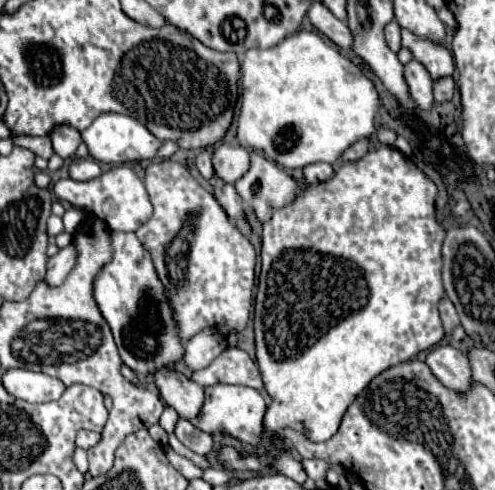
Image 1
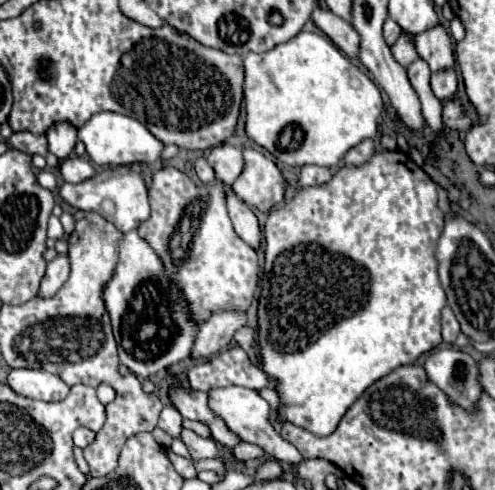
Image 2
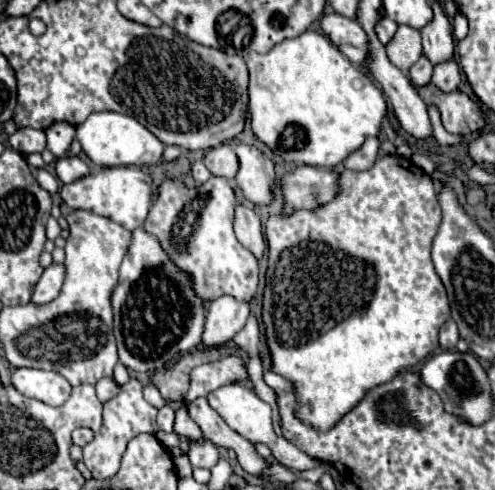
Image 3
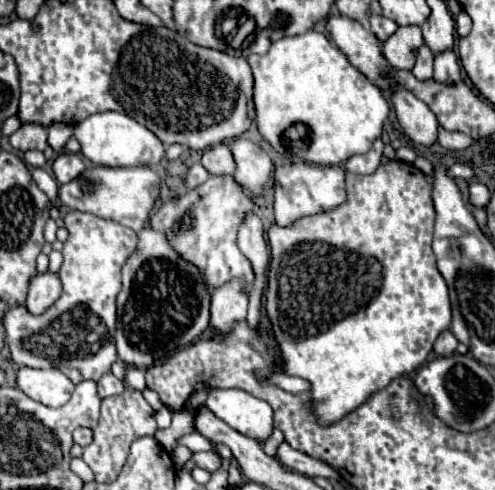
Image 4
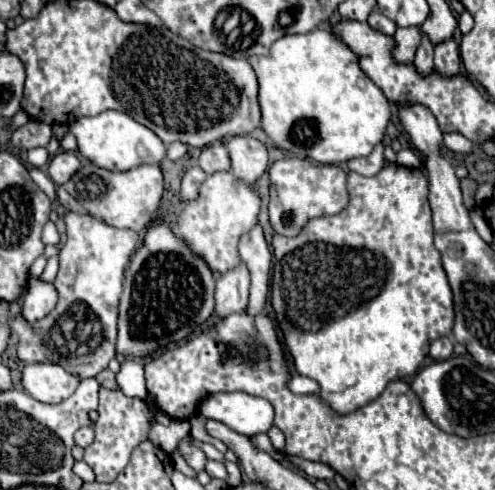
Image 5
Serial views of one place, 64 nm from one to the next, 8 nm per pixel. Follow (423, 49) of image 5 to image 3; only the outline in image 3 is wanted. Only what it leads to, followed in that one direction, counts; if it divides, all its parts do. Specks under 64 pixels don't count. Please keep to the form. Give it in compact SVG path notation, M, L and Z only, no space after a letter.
M420 56L420 60L410 68L410 80L414 86L426 86L432 76L432 64L426 56Z

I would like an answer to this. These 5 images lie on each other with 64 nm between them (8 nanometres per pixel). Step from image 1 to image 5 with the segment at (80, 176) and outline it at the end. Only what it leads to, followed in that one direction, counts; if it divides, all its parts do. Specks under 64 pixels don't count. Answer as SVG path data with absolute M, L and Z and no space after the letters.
M58 152L48 166L48 176L54 180L54 184L64 184L72 178L72 174L80 168L80 162L74 152Z

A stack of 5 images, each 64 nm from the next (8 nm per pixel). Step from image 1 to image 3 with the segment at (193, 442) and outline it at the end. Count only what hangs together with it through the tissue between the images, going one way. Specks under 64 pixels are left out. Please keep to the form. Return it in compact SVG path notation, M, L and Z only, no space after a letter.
M204 442L204 444L194 444L190 446L188 458L192 462L192 466L200 466L200 468L212 468L218 462L218 448L212 442Z

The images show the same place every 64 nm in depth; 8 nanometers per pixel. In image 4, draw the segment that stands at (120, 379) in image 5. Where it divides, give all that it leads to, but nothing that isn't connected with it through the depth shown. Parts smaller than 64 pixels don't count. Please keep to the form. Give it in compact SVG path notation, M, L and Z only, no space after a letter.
M126 366L126 374L124 374L124 386L128 390L138 390L138 392L144 392L146 390L146 382L144 382L144 370L142 368L132 368L132 366Z

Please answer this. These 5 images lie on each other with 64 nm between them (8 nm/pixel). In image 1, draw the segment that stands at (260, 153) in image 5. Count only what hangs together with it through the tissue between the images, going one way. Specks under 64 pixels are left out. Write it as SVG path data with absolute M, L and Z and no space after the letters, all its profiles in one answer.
M250 152L250 170L234 188L262 222L270 220L274 210L288 206L298 196L298 184L274 160L258 152Z

